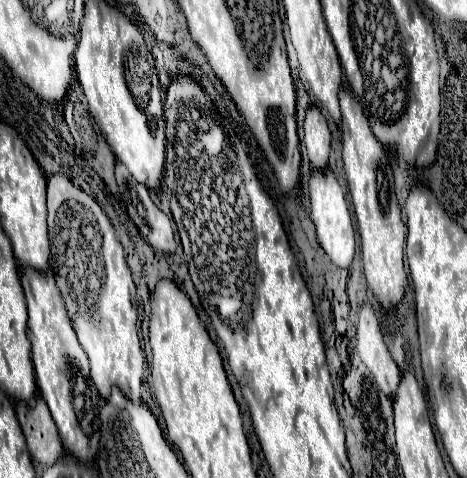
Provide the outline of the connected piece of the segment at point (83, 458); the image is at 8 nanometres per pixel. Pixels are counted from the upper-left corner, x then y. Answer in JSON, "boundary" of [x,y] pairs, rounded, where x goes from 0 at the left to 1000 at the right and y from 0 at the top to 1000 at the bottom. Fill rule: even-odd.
{"boundary":[[[51,561],[47,603],[56,611],[60,636],[60,711],[69,720],[69,757],[77,774],[81,816],[99,837],[111,874],[124,891],[133,929],[154,946],[171,967],[197,967],[210,941],[214,900],[210,900],[210,862],[223,841],[193,795],[193,757],[171,724],[154,669],[146,665],[141,636],[120,598],[116,569],[77,569],[73,561]]]}

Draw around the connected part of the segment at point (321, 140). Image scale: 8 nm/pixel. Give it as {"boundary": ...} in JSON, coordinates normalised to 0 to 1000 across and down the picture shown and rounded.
{"boundary":[[[664,222],[655,234],[655,255],[651,255],[651,301],[660,314],[664,343],[677,356],[698,356],[702,347],[702,322],[707,322],[707,268],[685,234],[681,222]]]}

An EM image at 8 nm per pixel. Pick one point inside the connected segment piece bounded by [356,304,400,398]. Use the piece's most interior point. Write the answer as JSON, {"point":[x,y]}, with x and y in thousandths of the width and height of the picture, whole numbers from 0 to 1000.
{"point":[794,724]}

